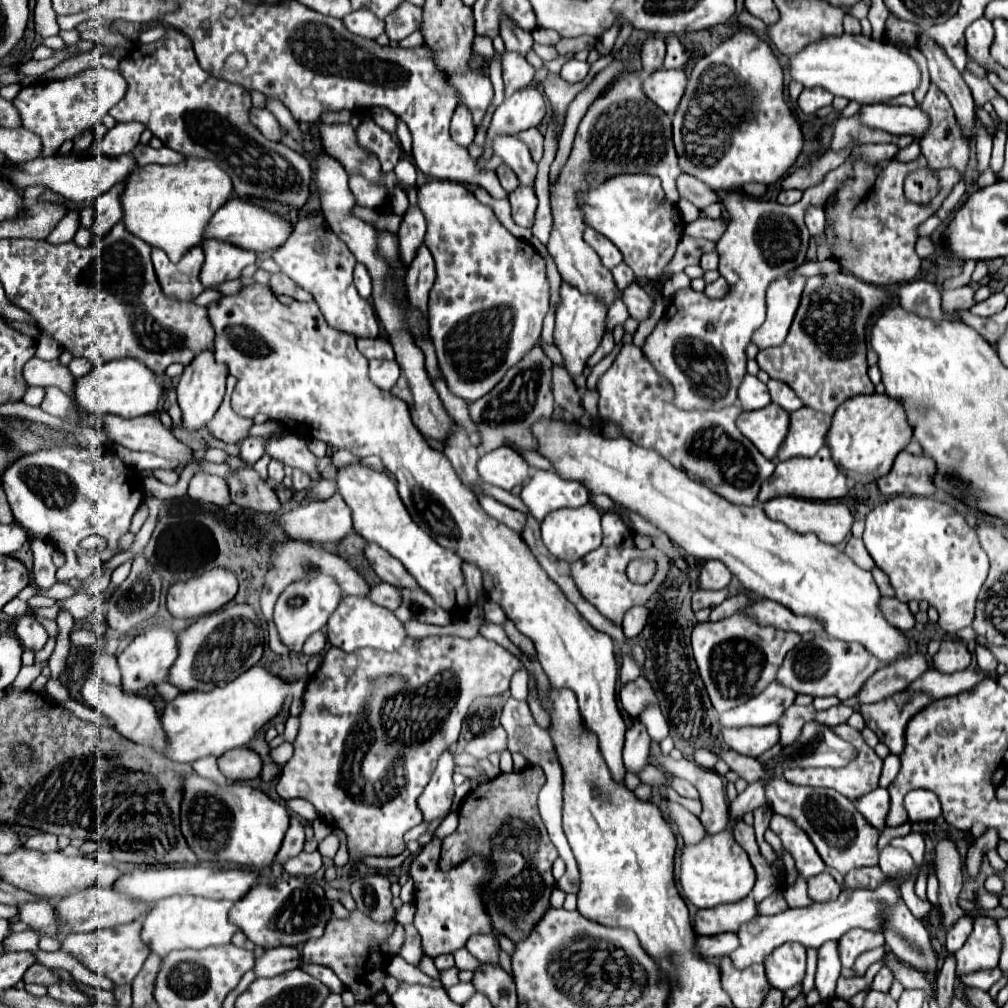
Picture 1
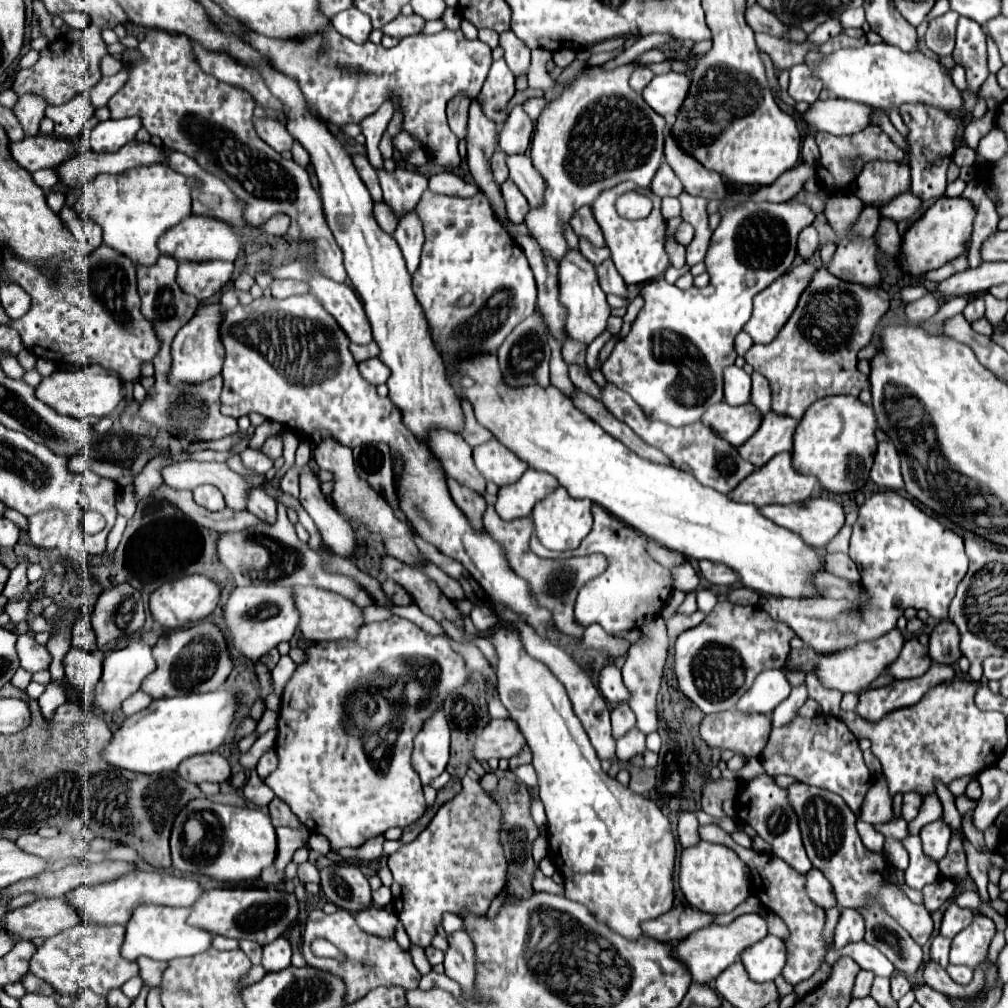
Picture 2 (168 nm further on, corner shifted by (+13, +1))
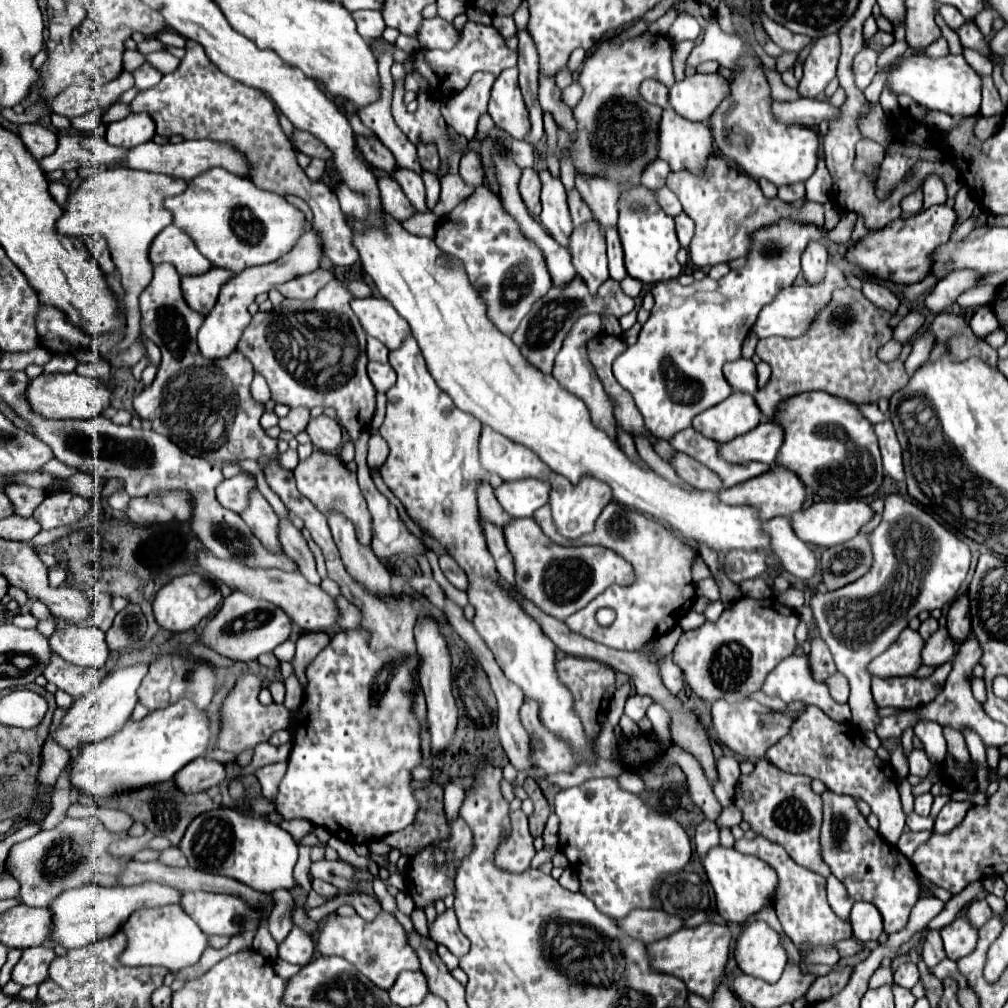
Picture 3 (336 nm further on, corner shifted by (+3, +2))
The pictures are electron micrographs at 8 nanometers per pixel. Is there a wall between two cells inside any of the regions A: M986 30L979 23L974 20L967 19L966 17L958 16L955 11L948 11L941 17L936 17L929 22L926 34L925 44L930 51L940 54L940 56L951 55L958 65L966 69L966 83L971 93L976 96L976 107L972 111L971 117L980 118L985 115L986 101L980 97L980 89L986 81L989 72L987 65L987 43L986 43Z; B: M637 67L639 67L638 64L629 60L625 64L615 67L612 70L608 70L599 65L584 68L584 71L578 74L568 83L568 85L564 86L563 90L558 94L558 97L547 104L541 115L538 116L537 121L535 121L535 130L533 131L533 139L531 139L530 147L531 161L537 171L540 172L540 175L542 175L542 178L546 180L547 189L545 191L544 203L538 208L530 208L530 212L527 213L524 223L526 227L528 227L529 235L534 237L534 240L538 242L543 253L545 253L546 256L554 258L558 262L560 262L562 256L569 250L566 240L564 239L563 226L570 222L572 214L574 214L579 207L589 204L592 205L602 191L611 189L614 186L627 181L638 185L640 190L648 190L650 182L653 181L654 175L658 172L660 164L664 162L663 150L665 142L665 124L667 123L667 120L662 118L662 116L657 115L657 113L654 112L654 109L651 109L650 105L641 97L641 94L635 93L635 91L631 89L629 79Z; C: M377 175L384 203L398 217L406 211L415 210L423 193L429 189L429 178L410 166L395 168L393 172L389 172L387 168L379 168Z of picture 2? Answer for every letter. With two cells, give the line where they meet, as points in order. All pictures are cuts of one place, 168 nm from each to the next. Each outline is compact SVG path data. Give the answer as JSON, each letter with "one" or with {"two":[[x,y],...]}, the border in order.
{"A":{"two":[[959,16],[956,21],[952,55]]},"B":"one","C":"one"}

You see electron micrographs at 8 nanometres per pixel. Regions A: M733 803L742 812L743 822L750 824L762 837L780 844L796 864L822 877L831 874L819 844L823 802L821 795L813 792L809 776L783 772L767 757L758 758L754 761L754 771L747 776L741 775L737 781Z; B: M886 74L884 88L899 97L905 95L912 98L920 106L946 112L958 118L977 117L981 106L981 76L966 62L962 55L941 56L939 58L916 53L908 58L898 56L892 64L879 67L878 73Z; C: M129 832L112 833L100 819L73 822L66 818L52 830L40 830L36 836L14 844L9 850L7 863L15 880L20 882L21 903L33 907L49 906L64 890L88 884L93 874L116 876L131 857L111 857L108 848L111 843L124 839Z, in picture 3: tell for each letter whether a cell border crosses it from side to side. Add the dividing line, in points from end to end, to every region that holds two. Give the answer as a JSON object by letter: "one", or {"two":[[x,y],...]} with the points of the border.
{"A":"one","B":"one","C":"one"}

